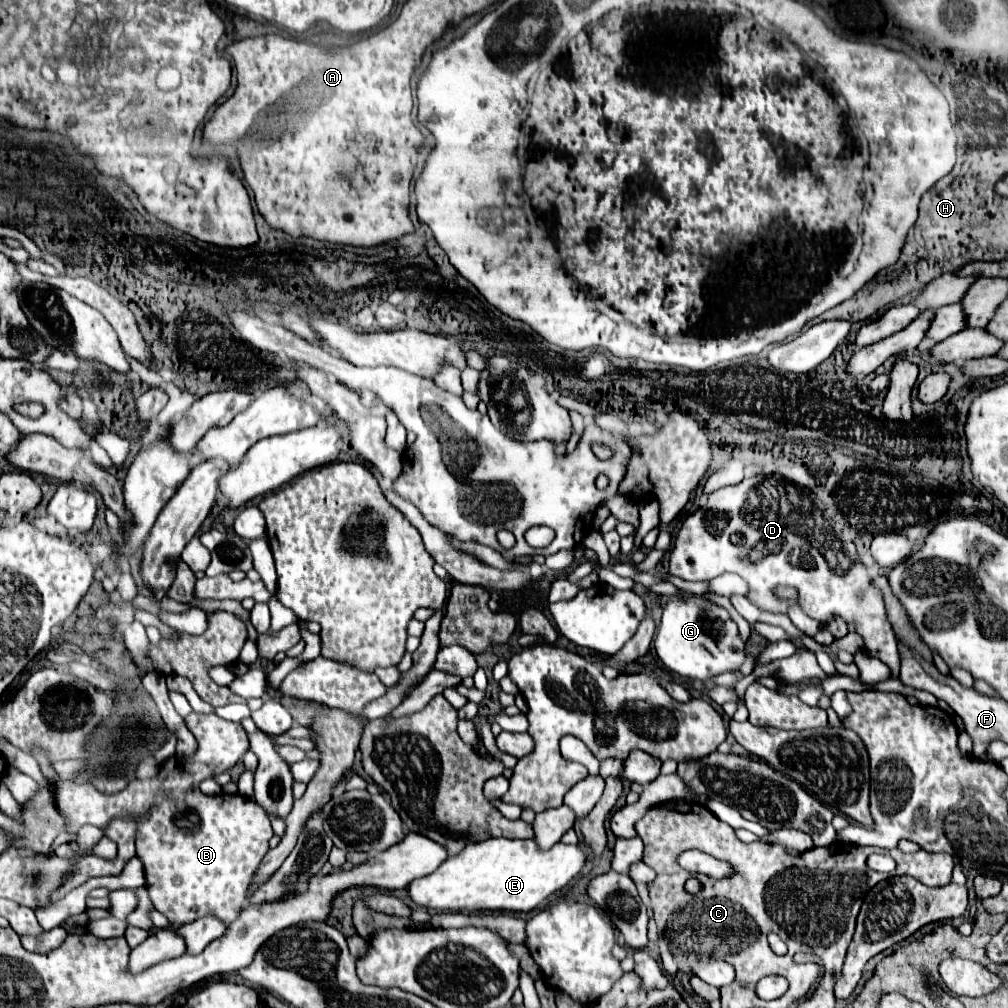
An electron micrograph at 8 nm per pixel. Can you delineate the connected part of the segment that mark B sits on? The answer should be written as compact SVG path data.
M192 712L184 720L186 720L190 732L198 740L198 752L194 756L190 756L188 760L172 758L172 760L168 760L168 764L164 764L160 768L156 778L152 778L152 780L132 779L126 790L122 790L114 796L100 794L92 784L86 784L86 782L60 780L58 790L56 790L58 806L68 816L68 824L66 824L68 832L78 832L80 826L84 826L84 824L92 824L92 826L98 826L104 830L112 818L128 816L128 814L140 818L144 814L144 810L152 808L150 816L140 822L140 830L138 830L138 838L136 838L136 854L144 864L146 890L148 890L156 910L162 912L174 926L190 924L204 916L216 916L216 918L224 920L224 924L230 924L232 920L236 920L238 912L246 906L246 890L252 882L252 876L254 876L260 860L268 852L268 840L274 836L274 832L272 832L272 826L270 826L270 820L268 820L264 808L260 808L252 798L210 798L198 790L198 782L202 782L204 778L210 778L214 774L226 772L242 758L242 754L250 748L246 730L240 724L222 720L216 714Z

